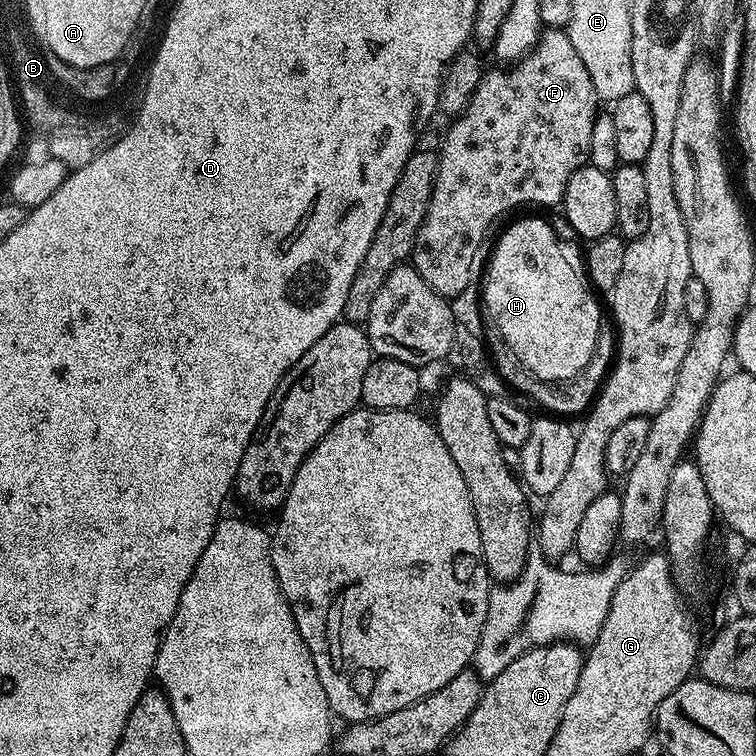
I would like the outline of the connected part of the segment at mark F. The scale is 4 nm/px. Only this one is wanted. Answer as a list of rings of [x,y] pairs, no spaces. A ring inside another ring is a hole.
[[[551,28],[541,31],[540,40],[536,43],[532,51],[525,54],[523,58],[515,61],[503,72],[496,68],[493,72],[485,71],[478,82],[478,90],[474,90],[474,98],[466,106],[466,110],[461,116],[455,117],[448,128],[448,133],[444,136],[444,145],[438,148],[438,170],[436,171],[436,181],[434,190],[430,194],[430,206],[426,210],[426,218],[418,230],[416,248],[412,251],[411,263],[422,274],[426,283],[445,298],[460,296],[468,288],[468,283],[472,280],[472,263],[476,260],[476,255],[480,252],[480,243],[484,240],[484,235],[488,232],[488,227],[499,218],[503,212],[508,212],[511,208],[516,208],[519,204],[556,204],[559,205],[566,194],[566,182],[574,170],[583,168],[588,163],[588,151],[590,150],[590,133],[594,130],[594,122],[598,115],[598,101],[594,82],[590,82],[590,73],[587,72],[582,58],[578,58],[578,50],[574,50],[574,45],[570,43],[567,31],[564,28]]]

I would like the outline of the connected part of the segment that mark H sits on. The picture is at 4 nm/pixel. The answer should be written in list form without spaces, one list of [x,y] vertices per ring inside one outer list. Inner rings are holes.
[[[528,216],[525,220],[516,220],[497,238],[496,249],[488,260],[488,273],[484,276],[484,304],[488,307],[488,316],[496,327],[495,331],[510,346],[510,350],[518,354],[528,371],[553,382],[574,378],[574,374],[590,362],[602,323],[600,304],[595,300],[597,297],[589,281],[581,273],[581,277],[576,273],[564,248],[547,219]]]

